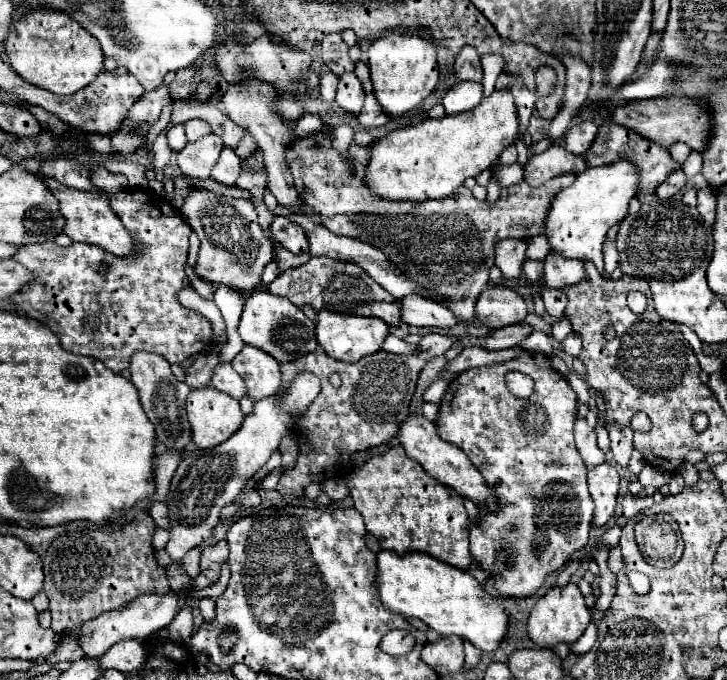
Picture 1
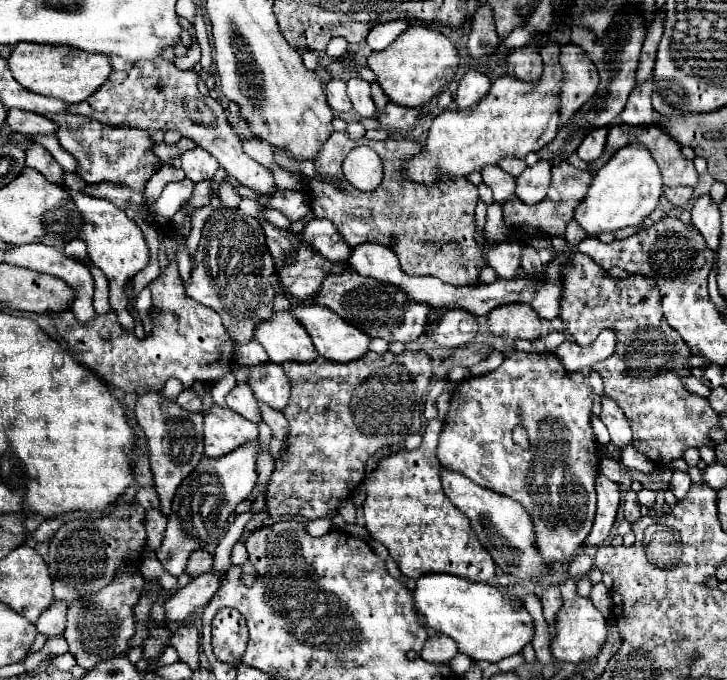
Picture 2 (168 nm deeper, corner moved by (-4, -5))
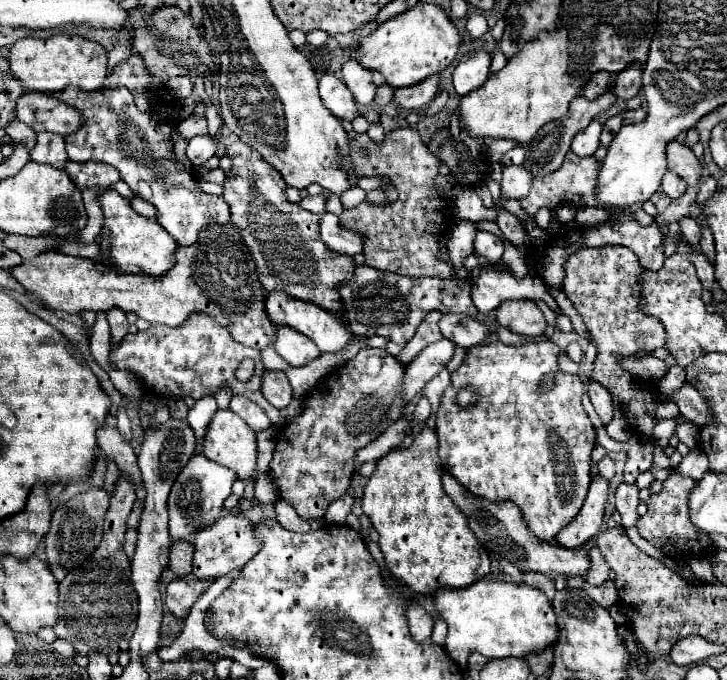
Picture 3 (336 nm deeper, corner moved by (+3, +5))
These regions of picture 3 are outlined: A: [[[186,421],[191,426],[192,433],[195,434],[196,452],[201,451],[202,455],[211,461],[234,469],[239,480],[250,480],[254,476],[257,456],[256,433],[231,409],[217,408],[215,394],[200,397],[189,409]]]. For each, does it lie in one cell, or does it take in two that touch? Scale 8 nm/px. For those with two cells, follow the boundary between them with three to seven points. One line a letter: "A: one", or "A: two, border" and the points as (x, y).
A: two, border (217, 408), (206, 426), (205, 434), (201, 441), (201, 450)

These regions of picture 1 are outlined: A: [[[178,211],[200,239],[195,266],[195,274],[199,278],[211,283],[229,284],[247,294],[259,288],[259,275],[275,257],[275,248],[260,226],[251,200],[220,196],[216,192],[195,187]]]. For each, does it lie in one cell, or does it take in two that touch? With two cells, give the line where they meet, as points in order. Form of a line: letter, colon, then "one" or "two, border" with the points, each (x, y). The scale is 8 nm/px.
A: one

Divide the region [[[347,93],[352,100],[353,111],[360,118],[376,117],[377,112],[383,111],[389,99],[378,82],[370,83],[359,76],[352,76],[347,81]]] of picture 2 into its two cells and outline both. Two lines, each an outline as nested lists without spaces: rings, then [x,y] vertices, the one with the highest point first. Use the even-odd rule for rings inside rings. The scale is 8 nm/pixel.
[[[359,76],[347,81],[347,93],[352,100],[353,111],[360,118],[376,117],[377,110],[371,94],[371,83]]]
[[[378,82],[371,83],[371,94],[377,112],[383,111],[384,107],[386,107],[386,104],[388,104],[389,99],[387,95],[385,95],[383,89],[380,88],[380,84],[378,84]]]

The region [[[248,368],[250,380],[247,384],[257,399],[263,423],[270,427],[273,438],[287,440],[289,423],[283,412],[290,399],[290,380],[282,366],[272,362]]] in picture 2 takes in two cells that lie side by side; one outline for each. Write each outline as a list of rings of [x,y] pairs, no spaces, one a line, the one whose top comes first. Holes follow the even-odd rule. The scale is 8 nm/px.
[[[271,362],[248,368],[250,380],[247,384],[255,399],[266,403],[275,411],[284,412],[290,399],[291,383],[282,366]]]
[[[257,400],[257,404],[263,423],[266,423],[266,426],[270,427],[273,438],[279,441],[287,440],[289,423],[283,412],[275,411],[275,409],[272,409],[272,407],[269,407],[269,405],[266,405],[266,403],[260,400]]]

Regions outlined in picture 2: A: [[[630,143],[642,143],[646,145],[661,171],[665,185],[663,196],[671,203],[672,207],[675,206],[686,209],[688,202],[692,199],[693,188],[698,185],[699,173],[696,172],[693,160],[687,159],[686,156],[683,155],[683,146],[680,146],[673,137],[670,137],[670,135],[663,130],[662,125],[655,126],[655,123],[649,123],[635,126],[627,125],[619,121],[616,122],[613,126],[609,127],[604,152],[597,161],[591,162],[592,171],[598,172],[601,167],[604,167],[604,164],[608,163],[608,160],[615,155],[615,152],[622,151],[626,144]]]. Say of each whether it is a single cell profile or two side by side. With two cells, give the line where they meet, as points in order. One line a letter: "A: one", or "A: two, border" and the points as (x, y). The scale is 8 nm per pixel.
A: two, border (665, 187), (685, 185), (692, 188)

